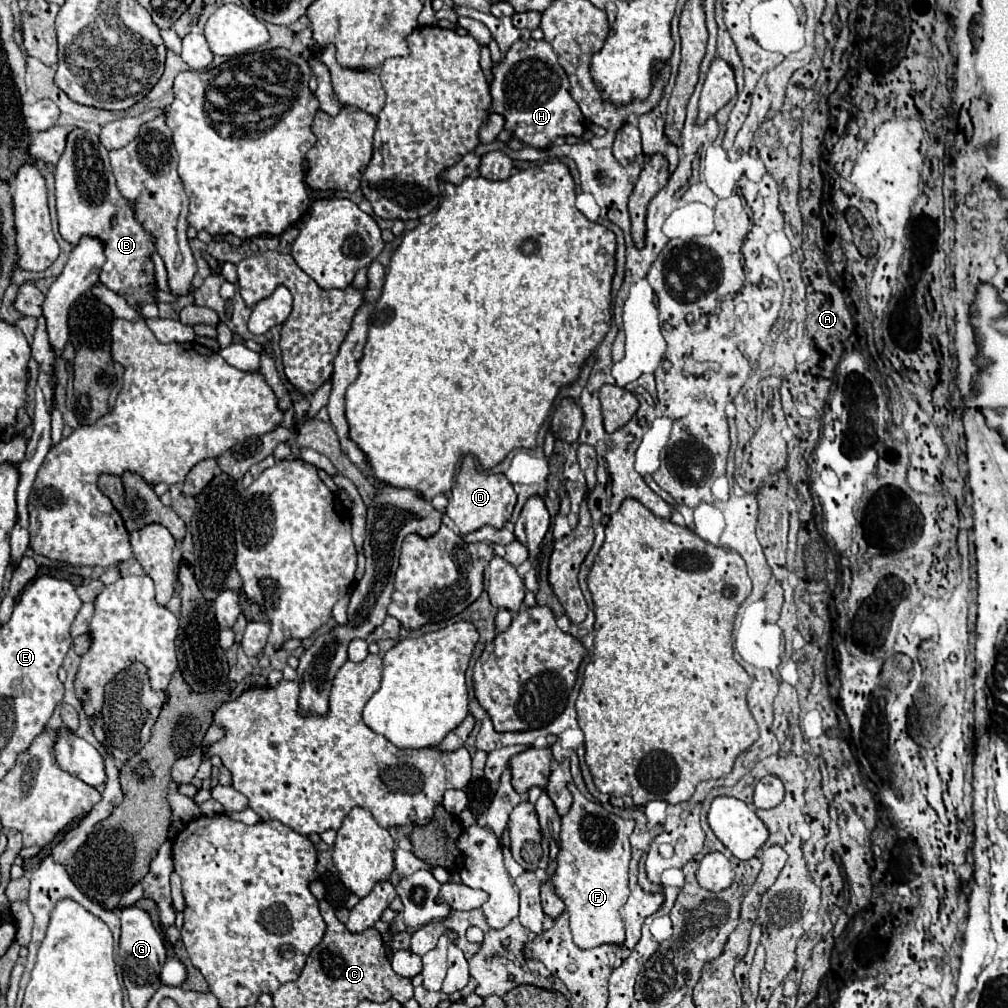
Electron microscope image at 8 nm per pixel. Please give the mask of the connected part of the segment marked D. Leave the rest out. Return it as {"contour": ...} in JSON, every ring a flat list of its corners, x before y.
{"contour":[[465,457,461,461,461,469,455,479,455,487,447,505,447,515,457,525,461,535,467,535,471,531,477,531,485,525,491,525,495,529,503,529,505,523,511,519,513,507,517,503,517,493,513,491,513,485,507,481,505,475,495,473,481,473,475,467,473,457]]}

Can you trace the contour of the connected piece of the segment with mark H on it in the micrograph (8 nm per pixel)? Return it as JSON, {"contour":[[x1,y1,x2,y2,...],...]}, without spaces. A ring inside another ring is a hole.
{"contour":[[535,39,515,41,505,53,505,57,499,63,493,63,491,73,493,73,493,81,489,85,489,93,491,93,489,113,499,113,505,119,505,129,511,131,515,139,523,141,525,145,537,147,537,149,547,149,557,137,567,137,567,135,581,137,583,135,585,131,583,113,579,105,573,101,569,93,571,91,569,79,563,67,559,65,553,47,547,41,535,41]]}

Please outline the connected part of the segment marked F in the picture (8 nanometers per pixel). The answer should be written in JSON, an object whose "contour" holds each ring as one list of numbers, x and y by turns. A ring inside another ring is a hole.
{"contour":[[569,783,569,791,573,795,573,805,571,811,561,817,561,847,557,853,557,867,555,873,551,877,545,875,541,883,551,881,555,887,555,895,563,899,565,911,569,913,573,943,577,947,591,949,603,943,623,947,625,929,619,909,629,897,629,835,633,833,635,821,621,819,605,811,599,803,583,797,573,783]]}

